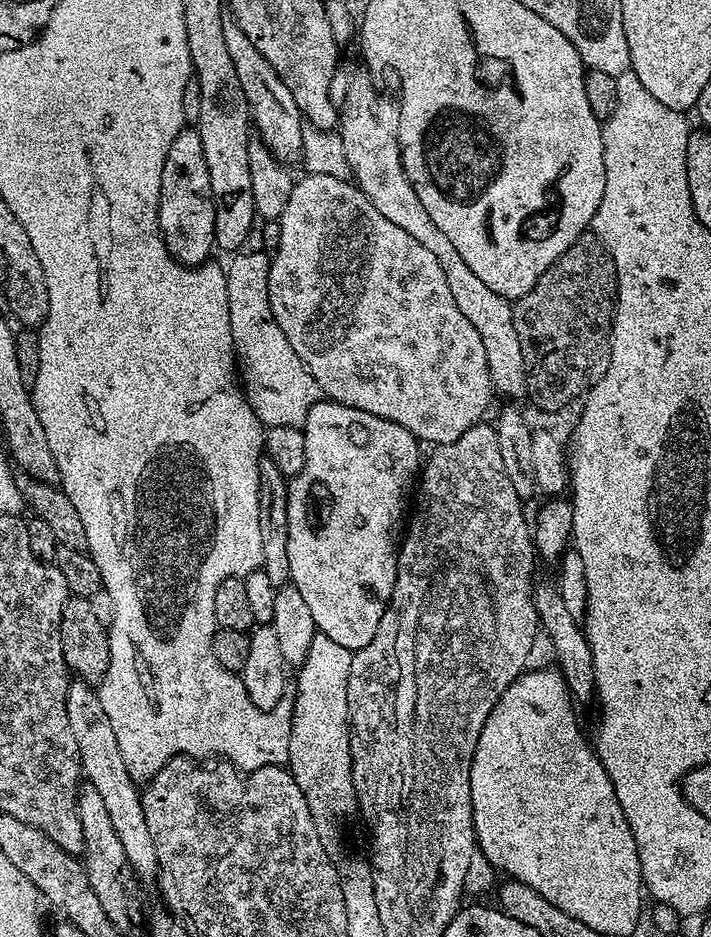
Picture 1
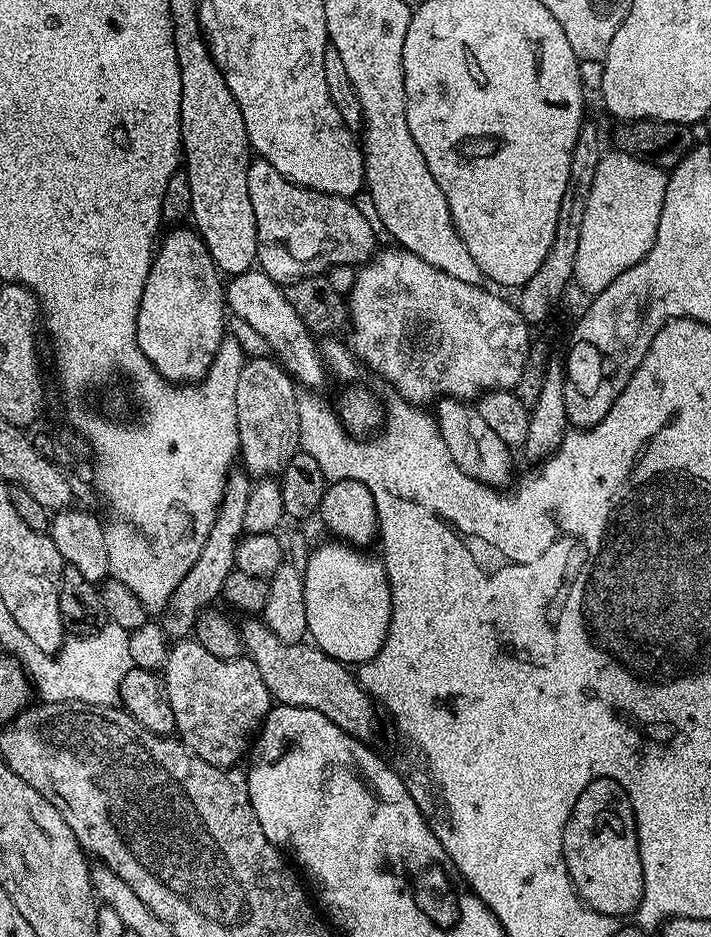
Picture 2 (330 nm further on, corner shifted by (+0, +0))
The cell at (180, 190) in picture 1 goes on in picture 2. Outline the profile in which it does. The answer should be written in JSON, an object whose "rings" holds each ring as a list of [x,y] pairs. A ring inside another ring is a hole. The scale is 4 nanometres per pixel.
{"rings":[[[184,226],[169,227],[172,229],[168,233],[167,231],[163,233],[155,249],[152,267],[148,270],[148,277],[142,290],[142,302],[138,306],[136,341],[148,361],[163,374],[165,380],[177,386],[188,386],[203,380],[212,361],[216,359],[220,343],[226,339],[224,332],[226,284],[206,242],[195,227],[180,227]]]}

